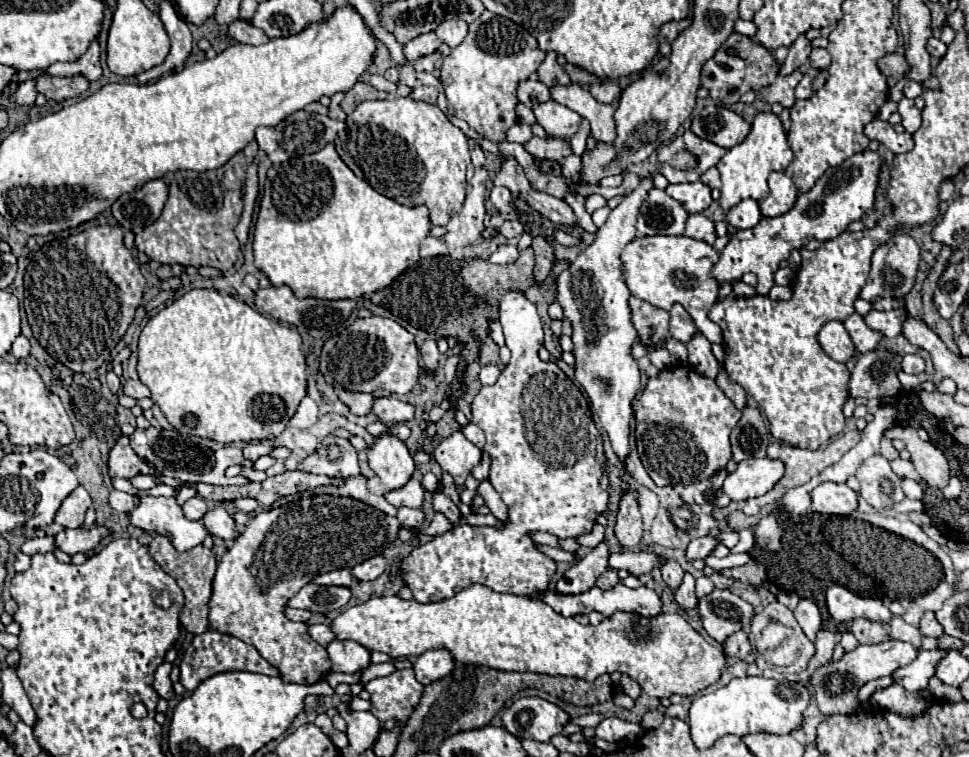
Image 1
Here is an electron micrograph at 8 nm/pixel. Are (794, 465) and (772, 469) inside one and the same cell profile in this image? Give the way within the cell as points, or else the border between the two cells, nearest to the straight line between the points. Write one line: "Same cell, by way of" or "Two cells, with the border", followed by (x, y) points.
Two cells, with the border (745, 501), (749, 498), (764, 496), (783, 477), (784, 466), (781, 460), (773, 460), (766, 457)

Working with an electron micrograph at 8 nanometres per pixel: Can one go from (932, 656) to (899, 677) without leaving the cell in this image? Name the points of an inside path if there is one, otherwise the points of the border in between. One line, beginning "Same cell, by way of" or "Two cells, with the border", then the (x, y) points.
Same cell, by way of (899, 676)

